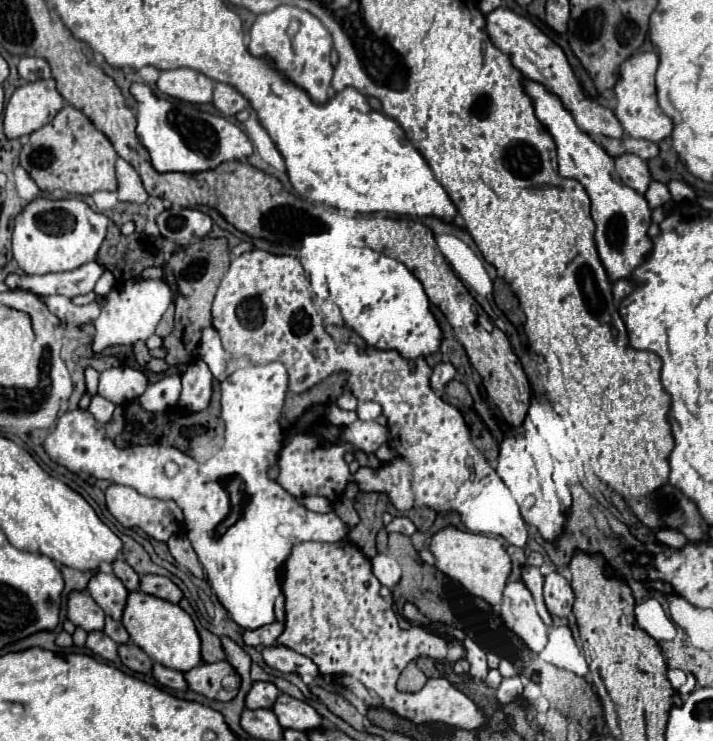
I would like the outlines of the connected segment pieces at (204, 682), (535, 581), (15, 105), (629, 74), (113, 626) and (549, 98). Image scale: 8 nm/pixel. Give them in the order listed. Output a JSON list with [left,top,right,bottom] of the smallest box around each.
[[186,660,238,702],[522,566,552,624],[4,80,64,138],[616,52,672,142],[104,616,130,644],[522,78,650,282]]

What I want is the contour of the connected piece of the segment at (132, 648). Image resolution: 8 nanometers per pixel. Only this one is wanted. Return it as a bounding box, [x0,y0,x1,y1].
[118,644,152,674]

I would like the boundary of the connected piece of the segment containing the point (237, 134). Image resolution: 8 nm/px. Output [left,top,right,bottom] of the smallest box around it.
[130,82,252,172]

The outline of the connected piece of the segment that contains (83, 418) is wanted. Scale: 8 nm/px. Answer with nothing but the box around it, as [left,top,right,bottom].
[44,364,348,630]

